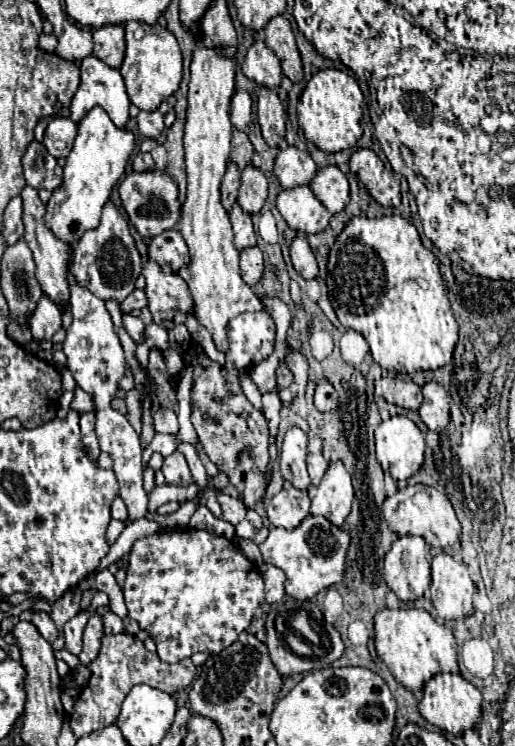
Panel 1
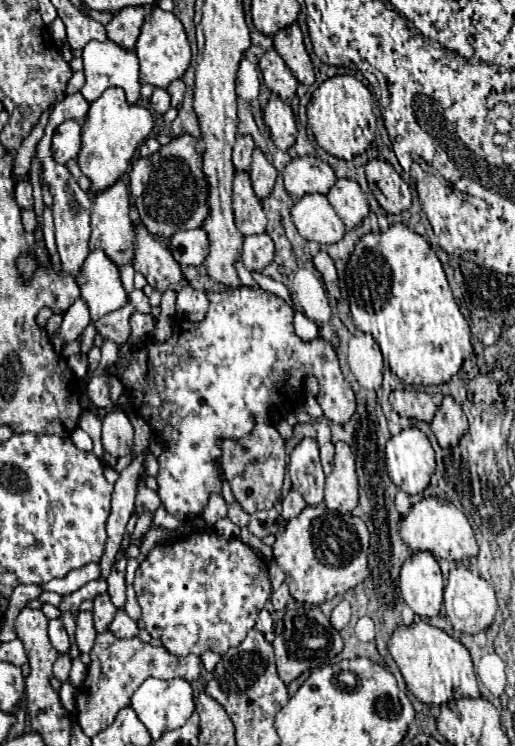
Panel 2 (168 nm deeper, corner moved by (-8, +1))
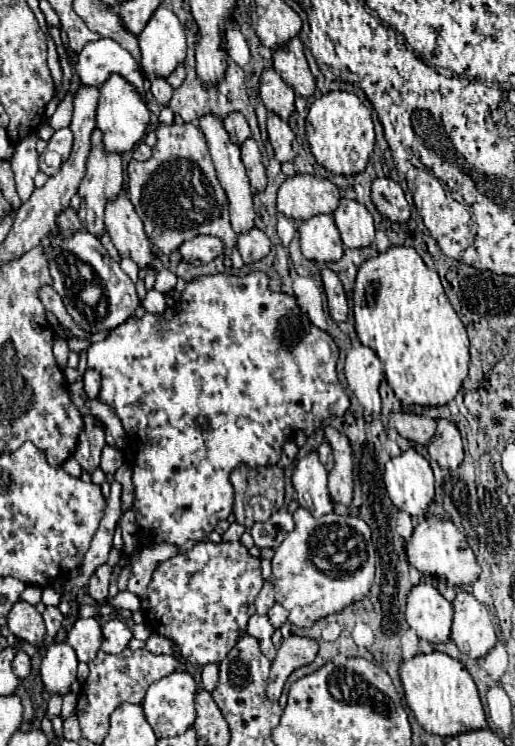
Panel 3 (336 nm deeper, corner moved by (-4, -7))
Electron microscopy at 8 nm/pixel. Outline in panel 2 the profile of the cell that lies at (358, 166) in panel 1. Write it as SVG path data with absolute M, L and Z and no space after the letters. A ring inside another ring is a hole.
M372 159L366 163L366 179L382 191L382 207L388 213L402 213L410 209L412 191L408 183L396 173L396 169L384 159Z

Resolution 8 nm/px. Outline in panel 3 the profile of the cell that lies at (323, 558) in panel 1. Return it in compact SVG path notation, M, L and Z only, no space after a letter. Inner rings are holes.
M298 507L294 511L294 523L294 531L274 551L270 579L276 591L276 603L280 603L290 613L288 621L296 627L312 627L318 619L338 613L368 595L376 571L376 549L370 537L370 529L360 517L354 519L350 515L342 517L338 513L328 513L316 519L308 509Z

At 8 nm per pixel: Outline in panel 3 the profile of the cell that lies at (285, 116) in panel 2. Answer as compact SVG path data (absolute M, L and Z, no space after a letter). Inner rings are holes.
M268 113L268 139L270 139L270 143L274 147L274 155L280 163L294 161L296 153L292 149L292 143L296 141L296 135L290 129L290 125L274 113Z

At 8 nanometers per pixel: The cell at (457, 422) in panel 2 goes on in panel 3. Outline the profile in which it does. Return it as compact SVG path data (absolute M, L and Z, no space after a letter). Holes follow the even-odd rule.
M438 419L438 431L428 445L428 453L442 469L456 469L464 457L458 427L448 419Z

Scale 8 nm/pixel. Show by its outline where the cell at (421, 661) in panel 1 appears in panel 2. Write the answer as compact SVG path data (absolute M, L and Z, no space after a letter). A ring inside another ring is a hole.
M416 617L412 625L400 625L394 629L388 651L394 657L406 687L416 695L424 705L442 705L456 697L478 697L478 683L474 675L474 665L468 649L448 635L446 631L430 625L428 621Z

